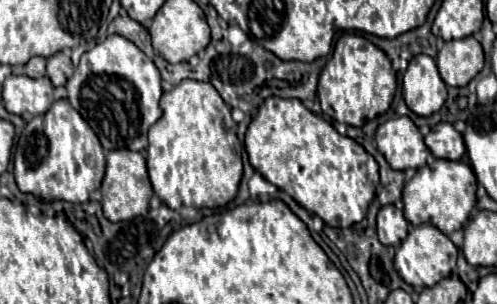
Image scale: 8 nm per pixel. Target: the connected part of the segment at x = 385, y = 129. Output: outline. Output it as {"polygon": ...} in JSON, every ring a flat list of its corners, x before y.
{"polygon":[[407,116,391,118,377,128,377,150,385,156,393,170,421,168,427,162,429,148,423,144,419,128]]}

